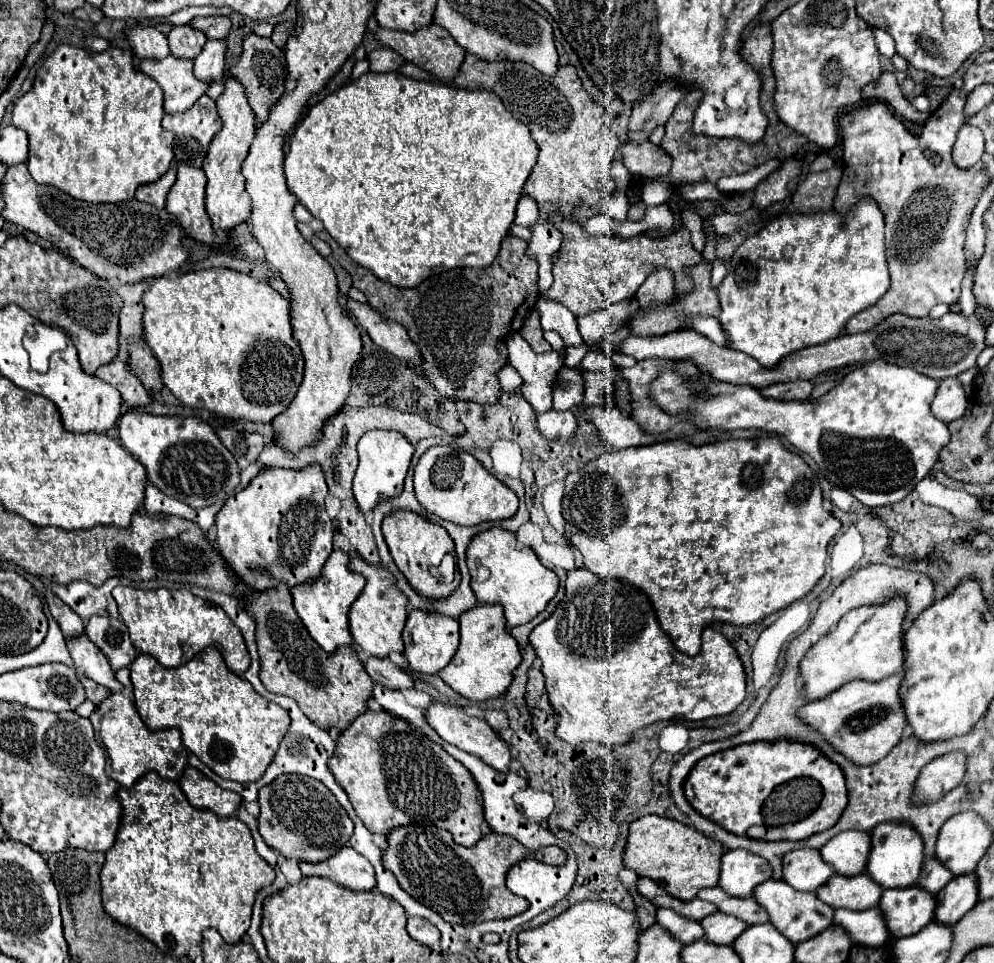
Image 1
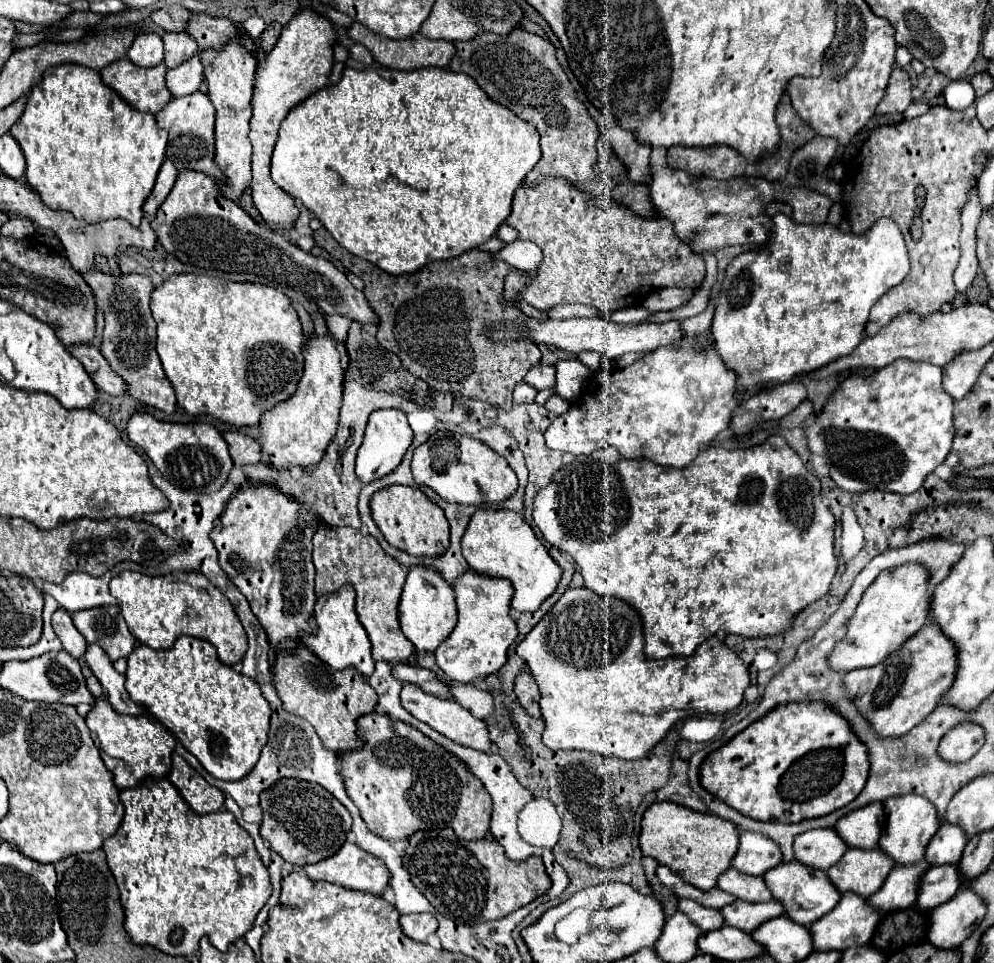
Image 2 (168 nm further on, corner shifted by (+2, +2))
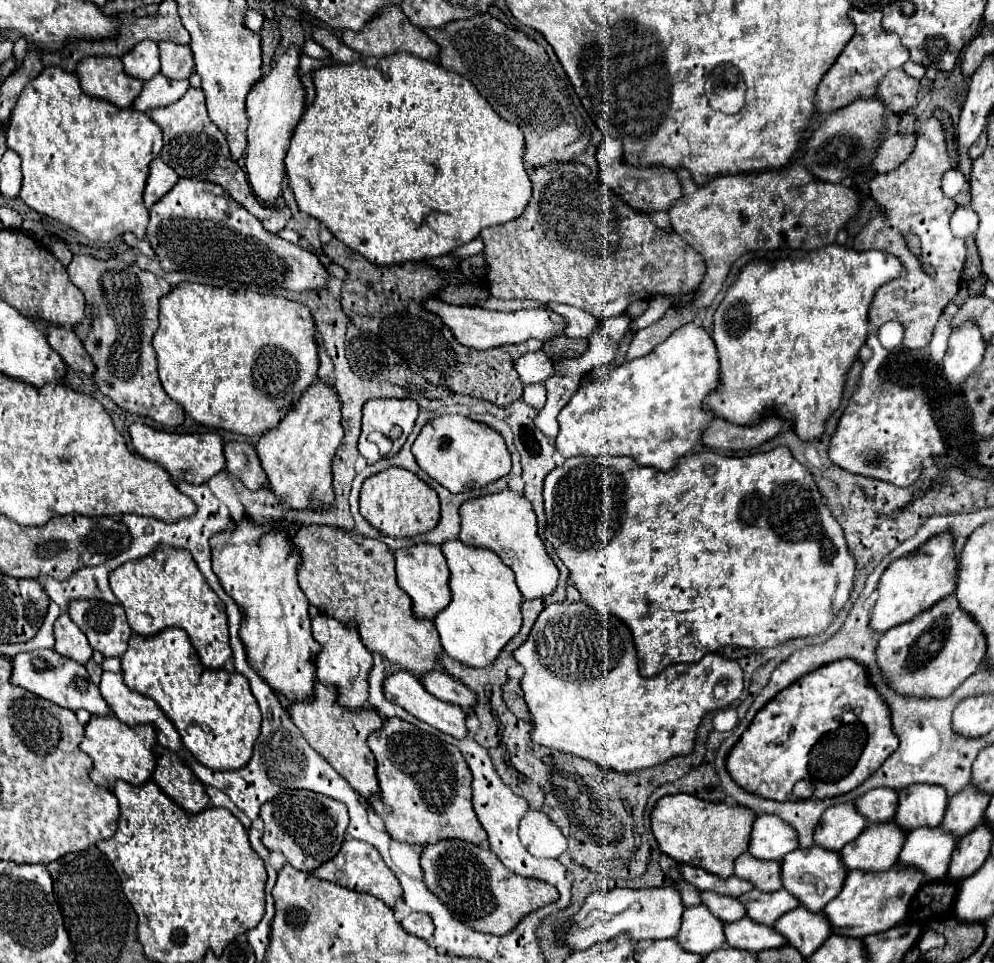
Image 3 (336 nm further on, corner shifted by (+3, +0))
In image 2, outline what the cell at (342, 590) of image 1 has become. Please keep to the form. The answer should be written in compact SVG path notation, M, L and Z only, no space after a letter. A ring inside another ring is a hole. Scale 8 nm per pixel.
M342 585L336 593L326 593L316 599L314 607L314 619L318 623L316 633L300 633L300 641L306 643L324 663L328 663L332 669L346 669L346 667L356 667L362 675L372 675L374 671L374 659L370 653L370 641L368 635L362 627L362 623L356 617L354 611L354 599L356 591L352 585Z

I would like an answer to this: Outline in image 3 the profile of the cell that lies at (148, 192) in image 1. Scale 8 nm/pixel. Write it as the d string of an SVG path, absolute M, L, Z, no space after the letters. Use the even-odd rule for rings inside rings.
M155 157L149 165L149 177L147 177L147 183L145 183L145 205L147 209L151 209L153 203L157 203L175 183L177 183L179 175L161 159L161 157Z

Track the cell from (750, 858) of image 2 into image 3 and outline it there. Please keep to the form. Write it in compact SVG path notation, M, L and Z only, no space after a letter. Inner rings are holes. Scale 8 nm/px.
M759 815L753 825L749 853L757 859L781 861L799 847L797 831L777 815Z

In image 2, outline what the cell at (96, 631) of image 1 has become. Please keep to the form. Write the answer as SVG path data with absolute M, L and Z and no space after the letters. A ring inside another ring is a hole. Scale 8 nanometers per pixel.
M116 605L76 611L72 613L72 621L88 643L98 643L108 653L110 661L128 657L136 647L136 639Z

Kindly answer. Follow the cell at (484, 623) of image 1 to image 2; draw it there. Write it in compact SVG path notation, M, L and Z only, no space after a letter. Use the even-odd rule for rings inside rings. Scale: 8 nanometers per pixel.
M468 571L454 585L456 607L458 607L458 623L450 633L450 639L438 647L436 665L452 679L460 683L472 683L476 679L484 679L496 673L502 663L508 661L508 647L516 639L516 623L510 617L510 599L514 589L510 583L500 579L482 579L482 575L474 575Z

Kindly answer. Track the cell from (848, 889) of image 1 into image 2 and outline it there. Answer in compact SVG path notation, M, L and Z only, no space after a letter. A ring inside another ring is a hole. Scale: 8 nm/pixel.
M848 849L846 855L842 855L842 859L830 867L830 871L826 871L826 875L840 893L852 891L868 899L882 887L890 871L890 863L878 855L878 849Z

